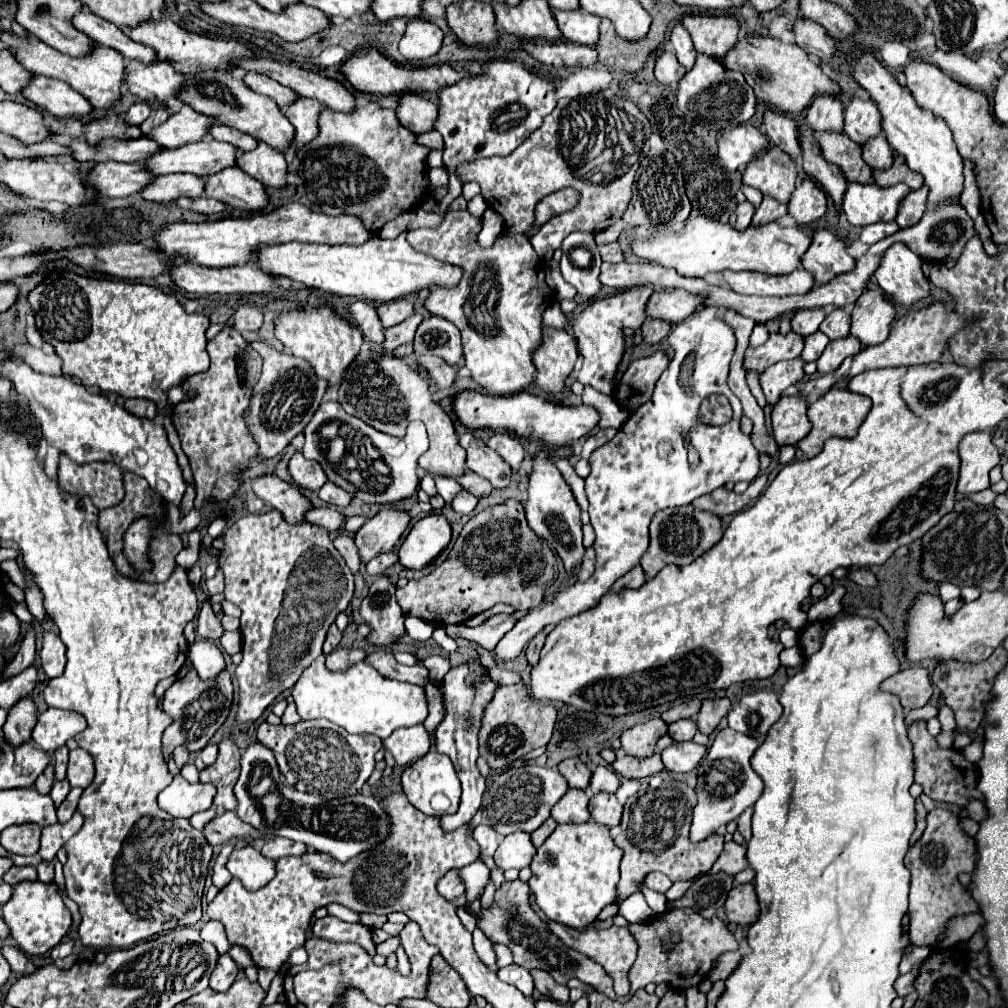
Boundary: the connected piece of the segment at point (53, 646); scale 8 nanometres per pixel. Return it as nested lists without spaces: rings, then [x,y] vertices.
[[[44,629],[44,641],[42,641],[42,669],[48,677],[60,677],[60,673],[66,667],[66,647],[62,639],[52,631]]]

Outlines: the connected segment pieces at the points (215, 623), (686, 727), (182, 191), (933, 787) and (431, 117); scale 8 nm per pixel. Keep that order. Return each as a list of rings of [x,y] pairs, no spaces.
[[[204,601],[202,609],[198,613],[198,629],[196,629],[196,635],[198,637],[204,637],[204,639],[212,639],[212,641],[218,641],[224,635],[224,627],[220,625],[218,617],[214,615],[210,601]]]
[[[684,719],[684,721],[676,721],[676,723],[668,725],[668,735],[678,743],[690,741],[696,735],[696,731],[698,731],[698,727],[692,719]]]
[[[164,175],[154,179],[138,193],[146,201],[168,203],[176,201],[178,197],[202,197],[204,195],[204,181],[196,175]]]
[[[914,721],[908,729],[910,741],[914,745],[914,763],[916,763],[916,783],[922,785],[924,793],[940,803],[952,803],[958,807],[966,807],[970,799],[984,801],[984,795],[978,791],[978,767],[970,763],[962,751],[944,749],[936,743],[936,739],[928,733],[926,721]]]
[[[404,93],[398,101],[396,117],[400,125],[420,135],[420,133],[432,131],[432,123],[436,121],[436,111],[438,111],[438,105],[428,97],[418,93]]]

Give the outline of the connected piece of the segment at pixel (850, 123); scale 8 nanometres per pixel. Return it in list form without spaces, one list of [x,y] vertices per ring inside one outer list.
[[[854,97],[844,111],[844,135],[862,145],[880,133],[880,111],[876,103]]]

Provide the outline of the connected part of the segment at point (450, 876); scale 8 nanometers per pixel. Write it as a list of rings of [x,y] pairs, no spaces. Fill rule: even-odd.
[[[456,869],[448,871],[444,875],[444,879],[440,879],[440,883],[438,883],[438,891],[440,891],[440,895],[444,895],[450,901],[460,897],[464,893],[464,883],[460,879],[460,873]]]

